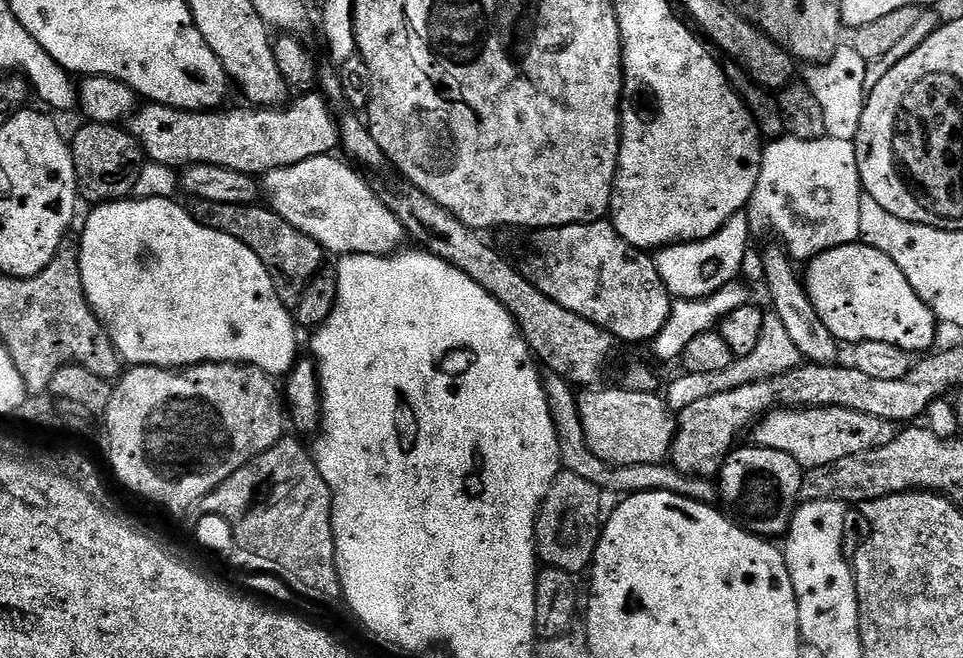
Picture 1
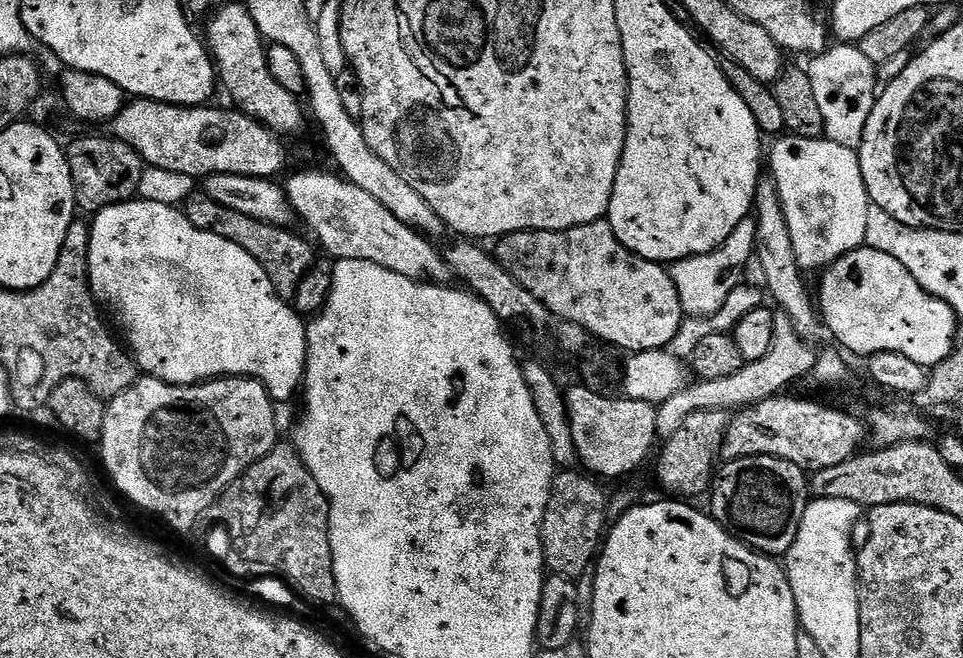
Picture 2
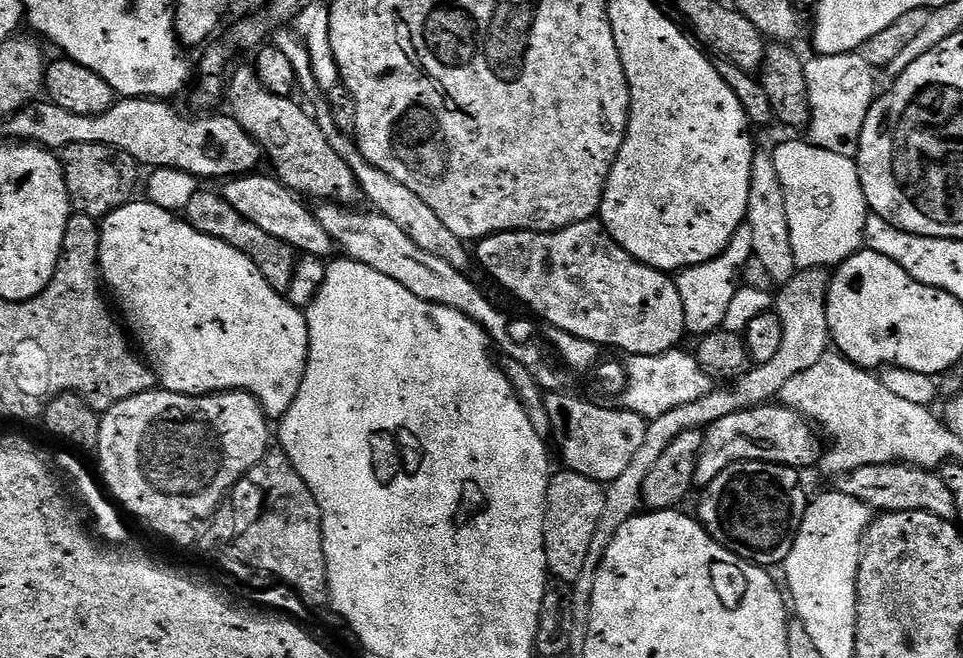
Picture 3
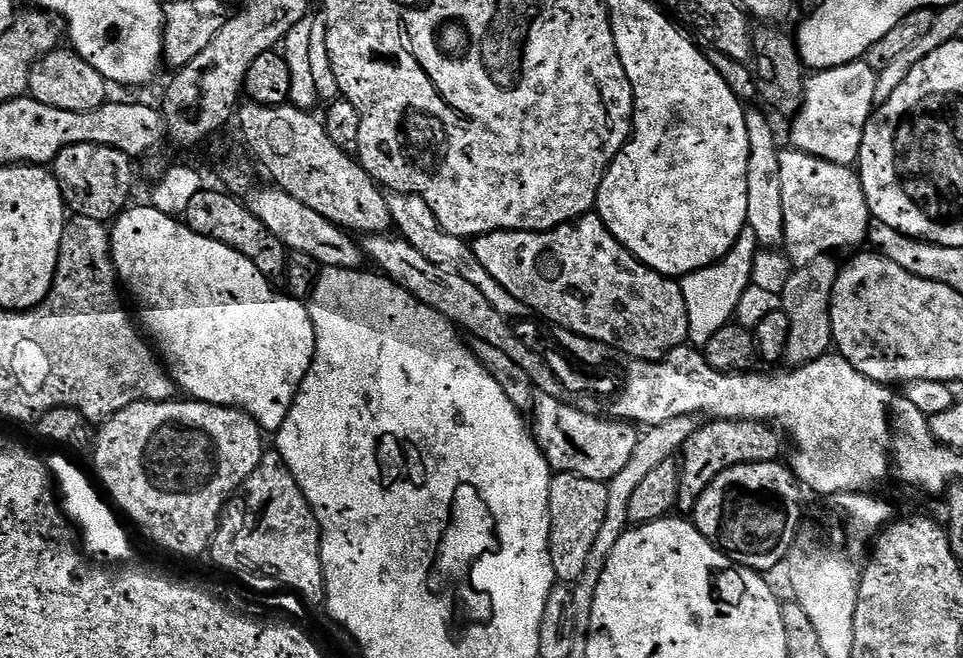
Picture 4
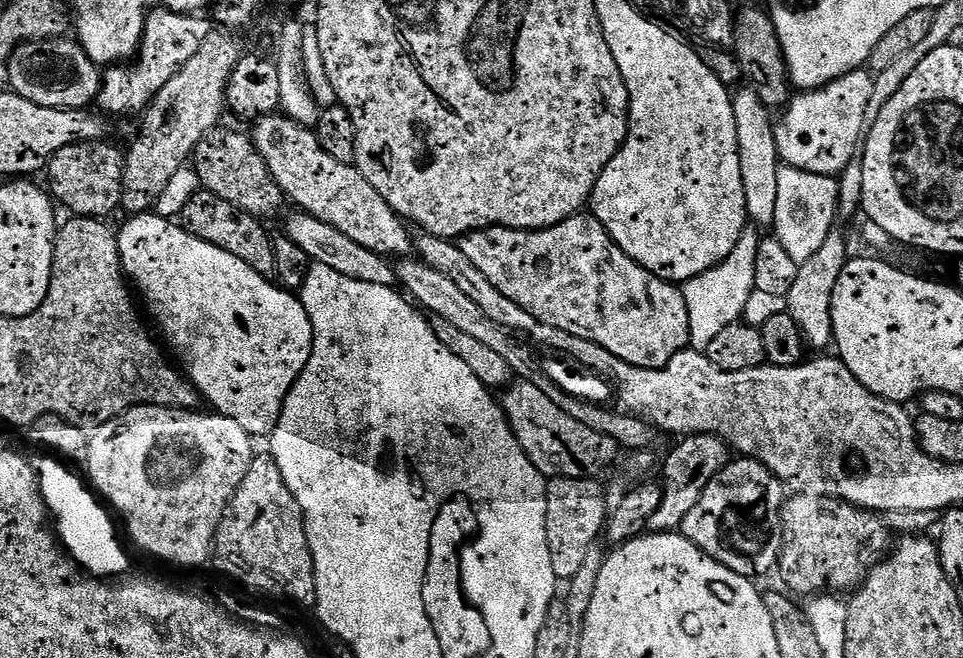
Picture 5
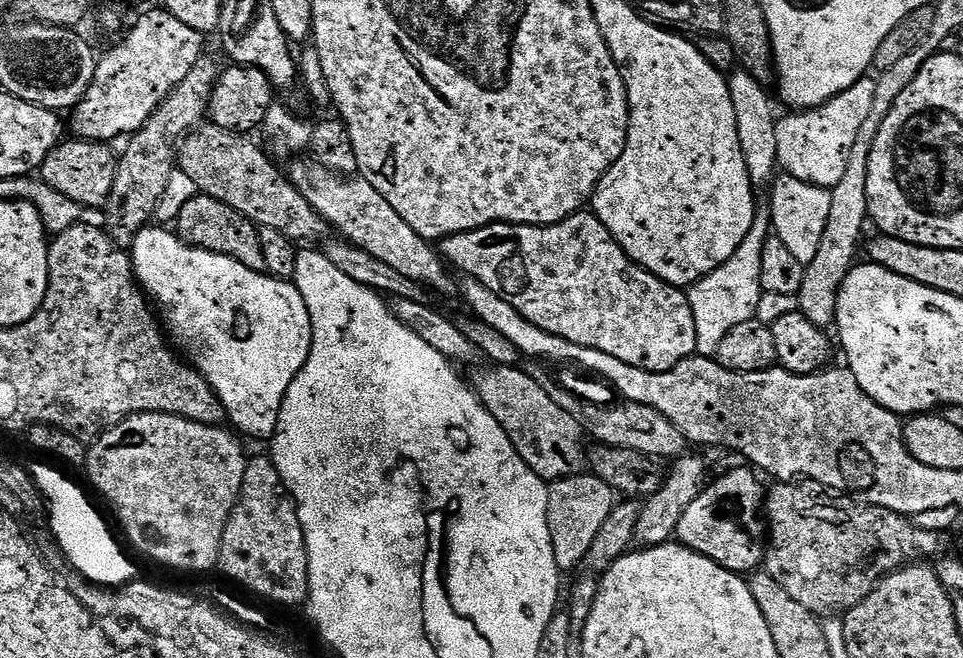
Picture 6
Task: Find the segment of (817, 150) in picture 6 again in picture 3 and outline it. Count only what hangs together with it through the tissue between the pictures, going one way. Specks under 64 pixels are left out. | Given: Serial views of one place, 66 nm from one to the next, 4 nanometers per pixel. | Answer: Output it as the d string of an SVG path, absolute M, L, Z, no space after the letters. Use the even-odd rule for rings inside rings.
M847 52L841 56L822 56L819 54L813 55L813 60L810 59L805 63L804 69L806 70L806 86L810 94L810 110L812 111L812 120L807 126L806 136L811 144L818 146L822 150L830 150L834 154L842 154L843 156L855 157L856 151L860 148L860 135L862 134L862 126L866 122L866 114L872 108L873 100L877 99L878 91L876 92L876 76L877 73L864 61L863 55L856 52Z

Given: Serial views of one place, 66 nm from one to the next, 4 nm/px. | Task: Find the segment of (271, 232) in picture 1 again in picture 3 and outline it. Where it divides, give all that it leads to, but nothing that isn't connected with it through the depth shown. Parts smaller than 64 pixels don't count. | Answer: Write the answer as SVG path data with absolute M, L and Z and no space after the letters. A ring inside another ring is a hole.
M198 190L194 194L194 198L190 198L190 206L184 208L183 215L188 224L194 226L194 230L198 230L210 238L218 238L222 242L234 246L234 250L238 250L252 259L254 266L258 266L258 270L268 279L275 292L288 293L298 261L296 249L290 247L286 242L282 242L282 238L274 238L270 234L266 234L266 230L254 226L254 222L250 222L250 218L242 218L242 214L238 214L238 210L234 210L234 206L230 206L230 202L226 202L219 191Z

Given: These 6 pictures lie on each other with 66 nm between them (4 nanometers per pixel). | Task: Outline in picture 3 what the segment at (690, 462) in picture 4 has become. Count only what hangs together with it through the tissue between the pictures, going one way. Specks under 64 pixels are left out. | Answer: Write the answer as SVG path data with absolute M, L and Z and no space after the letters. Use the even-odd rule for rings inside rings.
M779 402L757 404L754 408L744 408L741 412L726 414L726 418L718 418L706 429L704 446L700 451L696 467L697 489L703 490L726 470L742 462L766 462L781 464L787 468L805 470L815 469L822 455L822 436L807 420L792 408L785 408Z

